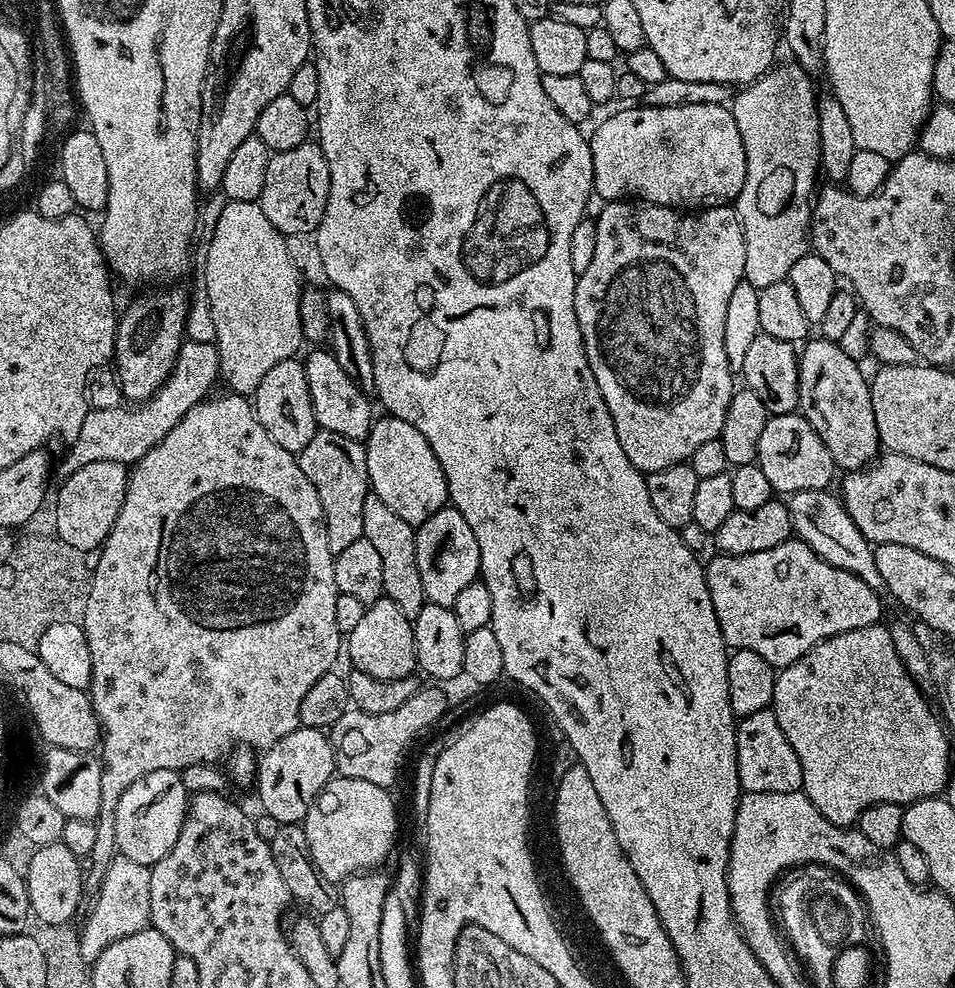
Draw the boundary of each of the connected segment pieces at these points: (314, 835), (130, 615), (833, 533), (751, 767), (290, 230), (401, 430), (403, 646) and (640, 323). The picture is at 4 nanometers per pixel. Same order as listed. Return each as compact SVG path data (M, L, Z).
M336 774L314 798L302 823L306 830L306 842L310 842L314 866L325 880L343 882L361 872L381 867L380 863L391 854L392 843L396 840L396 804L392 801L392 794L387 788L374 786L374 782L362 782L362 778Z
M239 394L227 395L220 396L217 400L207 398L194 406L157 445L153 446L141 460L134 464L128 477L128 489L126 490L126 498L122 502L122 510L118 510L118 522L114 522L110 534L104 539L103 545L95 557L97 560L96 562L94 560L94 567L91 569L91 584L89 586L89 596L86 598L86 612L82 625L86 634L86 642L90 646L90 662L92 663L92 683L88 685L86 691L92 698L94 714L100 723L104 752L102 751L102 763L100 765L102 770L102 806L100 807L99 817L95 821L98 834L94 841L94 850L87 861L86 871L84 872L84 891L88 894L95 894L100 889L102 878L106 878L106 870L112 865L112 861L118 852L116 839L114 838L114 810L118 810L118 798L122 798L122 790L134 786L134 782L138 782L138 778L142 778L154 770L166 770L167 768L185 770L184 768L192 768L195 764L212 764L215 760L220 759L220 761L223 761L237 746L247 746L253 750L263 750L274 746L274 742L286 738L286 734L290 734L294 729L300 727L302 698L306 698L310 686L314 686L314 682L318 682L318 678L322 678L322 674L331 672L337 667L336 659L342 656L342 634L338 630L338 621L336 621L334 615L334 602L338 595L336 583L334 582L334 554L326 542L326 522L322 514L322 502L318 502L318 490L314 490L310 478L306 478L306 474L302 474L299 459L293 453L282 450L282 446L278 446L278 442L274 442L274 438L270 438L270 434L266 434L266 430L262 430L262 422L258 422L253 401Z
M802 490L793 492L787 497L786 503L792 531L818 558L830 562L830 566L838 566L862 578L866 586L881 594L887 593L886 582L882 582L882 574L878 574L878 566L874 566L874 548L868 539L854 526L854 518L844 509L844 501L839 495L828 490Z
M771 707L758 710L758 714L743 717L736 726L736 765L740 787L744 792L786 794L803 789L802 762L794 754L794 746L786 742L786 734L778 726L778 718Z
M306 142L302 146L294 146L294 150L282 150L271 153L266 166L266 183L262 185L259 206L262 214L270 218L270 222L285 238L292 236L311 237L322 222L322 214L326 214L326 202L330 194L330 166L326 162L326 154L319 143Z
M387 414L381 417L373 423L364 444L368 483L371 491L382 498L382 502L386 502L398 518L418 526L449 503L446 474L434 450L430 450L430 442L426 442L426 438L418 434L410 422L402 422L402 418Z
M386 598L367 605L358 626L346 634L346 656L352 659L351 667L374 678L393 680L406 678L417 671L416 643L412 633L412 621Z
M614 200L605 203L603 207L600 216L595 217L598 239L594 245L594 258L590 266L586 266L586 270L576 277L574 306L578 314L578 326L582 330L586 358L590 362L590 370L594 370L594 378L598 382L598 390L602 390L610 418L614 418L618 442L622 442L622 450L626 450L626 458L630 458L632 465L639 472L647 474L666 470L666 466L691 461L694 450L698 450L698 446L703 446L705 442L717 439L722 430L722 422L726 422L726 410L734 391L734 371L727 362L722 338L726 334L726 305L730 302L730 293L734 286L744 280L746 242L740 219L736 217L736 209L732 206L705 208L695 214L628 200Z

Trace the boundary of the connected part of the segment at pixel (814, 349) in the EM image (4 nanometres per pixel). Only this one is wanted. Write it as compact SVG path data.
M812 338L799 349L798 412L806 418L806 422L810 422L810 426L814 426L814 434L818 434L818 438L822 438L822 446L830 450L830 458L836 463L837 469L849 473L868 467L881 455L882 449L878 422L874 422L869 377L864 377L855 358L840 347L844 346L834 340Z

